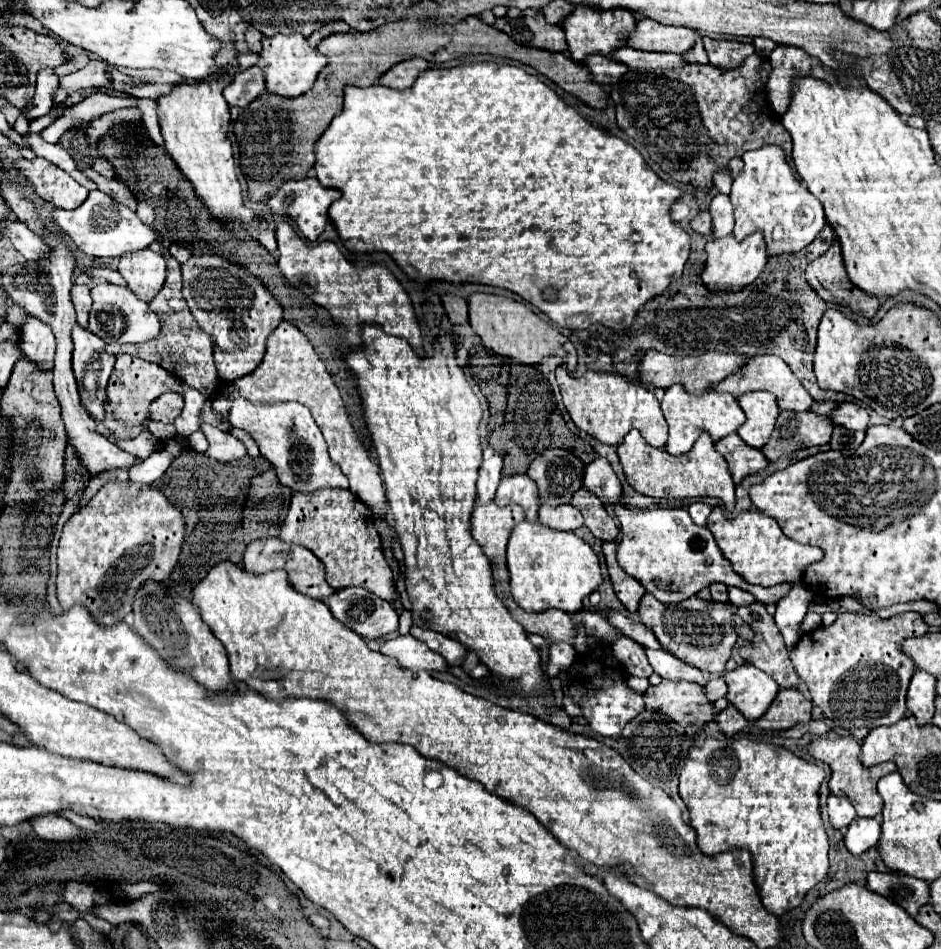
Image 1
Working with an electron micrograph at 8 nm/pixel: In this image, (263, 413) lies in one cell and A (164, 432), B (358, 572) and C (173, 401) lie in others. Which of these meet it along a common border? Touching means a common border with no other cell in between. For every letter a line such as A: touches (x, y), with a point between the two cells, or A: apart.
A: apart
B: touches (321, 489)
C: apart

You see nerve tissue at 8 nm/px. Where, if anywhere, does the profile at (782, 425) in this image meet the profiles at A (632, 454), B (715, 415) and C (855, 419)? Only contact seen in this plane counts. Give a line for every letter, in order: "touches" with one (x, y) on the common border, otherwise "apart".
A: apart
B: apart
C: touches (829, 420)

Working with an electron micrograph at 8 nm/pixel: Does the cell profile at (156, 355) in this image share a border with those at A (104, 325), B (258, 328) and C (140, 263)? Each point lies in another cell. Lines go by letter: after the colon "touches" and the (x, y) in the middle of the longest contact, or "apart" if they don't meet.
A: touches (159, 323)
B: touches (197, 323)
C: touches (164, 280)

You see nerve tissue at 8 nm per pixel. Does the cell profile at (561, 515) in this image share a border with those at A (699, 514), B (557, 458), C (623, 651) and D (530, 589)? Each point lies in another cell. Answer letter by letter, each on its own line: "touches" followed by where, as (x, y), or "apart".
A: apart
B: touches (555, 505)
C: apart
D: touches (553, 529)

